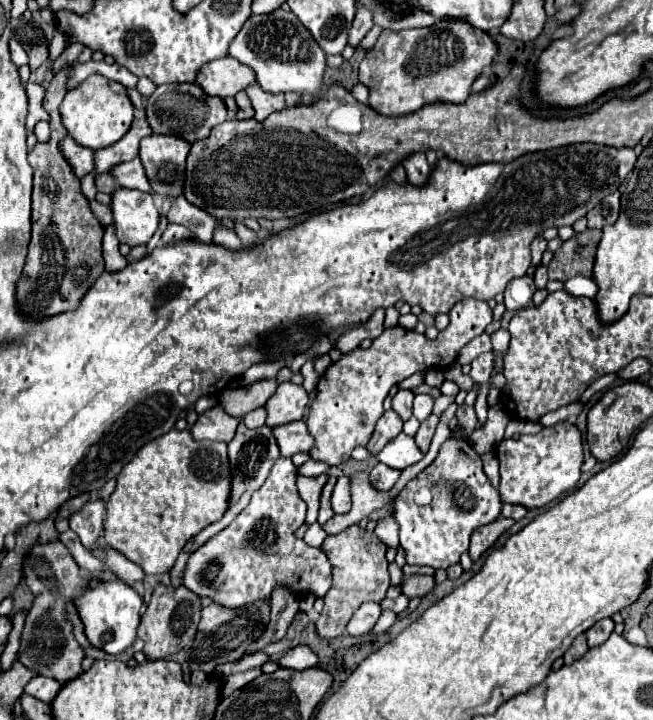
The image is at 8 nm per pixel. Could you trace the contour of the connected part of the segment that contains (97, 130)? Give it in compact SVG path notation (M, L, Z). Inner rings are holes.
M90 76L84 82L80 82L76 88L66 92L64 102L60 104L60 114L62 114L62 122L68 134L78 144L98 150L98 148L106 148L118 142L128 132L132 124L134 106L122 84L106 80L104 76Z

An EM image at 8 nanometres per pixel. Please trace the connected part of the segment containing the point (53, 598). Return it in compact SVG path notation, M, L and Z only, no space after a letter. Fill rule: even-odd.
M62 542L54 544L38 544L30 550L26 558L26 582L32 592L36 594L30 612L26 614L26 626L20 636L20 652L18 660L34 670L38 676L48 676L66 684L68 680L82 674L82 660L86 658L84 648L78 644L72 632L72 622L68 618L66 606L90 588L90 582L80 576L78 564L72 560L68 548Z

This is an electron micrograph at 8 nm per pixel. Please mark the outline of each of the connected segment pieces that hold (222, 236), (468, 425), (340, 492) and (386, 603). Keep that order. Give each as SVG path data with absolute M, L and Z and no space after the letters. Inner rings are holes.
M218 226L214 230L214 242L226 246L226 248L242 248L242 242L240 238L234 234L234 230L226 228L226 226Z
M464 404L458 406L458 412L456 412L456 418L460 420L462 428L464 428L464 436L470 436L470 432L476 428L476 414L474 412L466 412L464 414Z
M340 476L334 486L334 492L332 492L332 510L334 510L334 514L346 514L350 508L352 508L350 480L348 480L348 476Z
M400 594L396 600L382 600L380 606L382 606L382 610L392 610L394 614L400 614L402 610L406 610L408 598L404 594Z

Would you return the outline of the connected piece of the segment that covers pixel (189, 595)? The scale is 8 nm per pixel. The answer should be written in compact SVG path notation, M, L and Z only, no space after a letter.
M158 584L154 588L150 606L142 614L142 622L138 626L138 638L146 642L144 654L148 660L158 660L164 656L178 654L186 644L190 644L198 632L198 622L200 622L200 612L202 612L202 598L194 592L190 592L186 586L164 586Z

